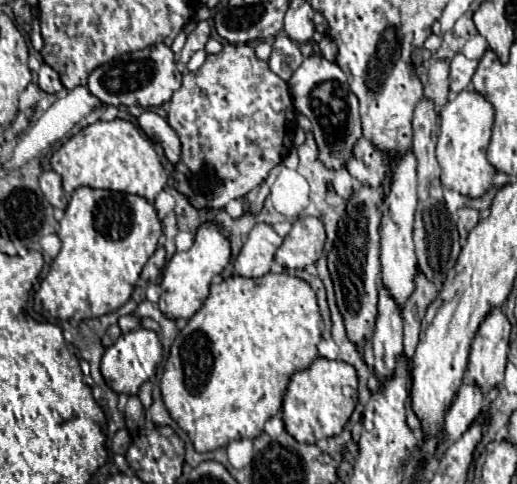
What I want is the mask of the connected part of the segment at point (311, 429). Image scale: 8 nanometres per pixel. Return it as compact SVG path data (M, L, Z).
M317 358L311 368L297 372L287 388L283 402L283 422L297 442L315 444L321 438L341 434L357 404L357 370L343 360Z

